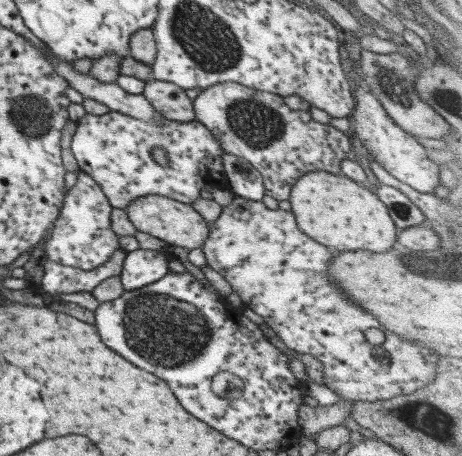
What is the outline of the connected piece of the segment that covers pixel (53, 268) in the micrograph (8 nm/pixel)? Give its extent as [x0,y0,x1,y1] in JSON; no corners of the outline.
[39,248,127,298]

